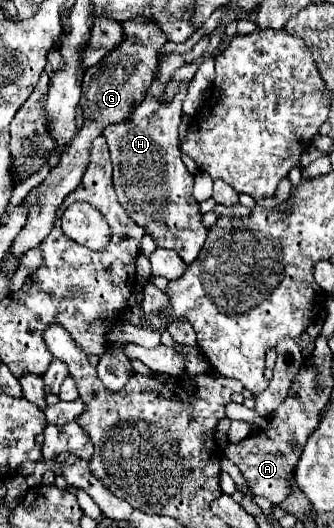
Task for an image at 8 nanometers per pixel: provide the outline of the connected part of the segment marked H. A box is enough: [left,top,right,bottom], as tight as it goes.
[103,34,209,264]

